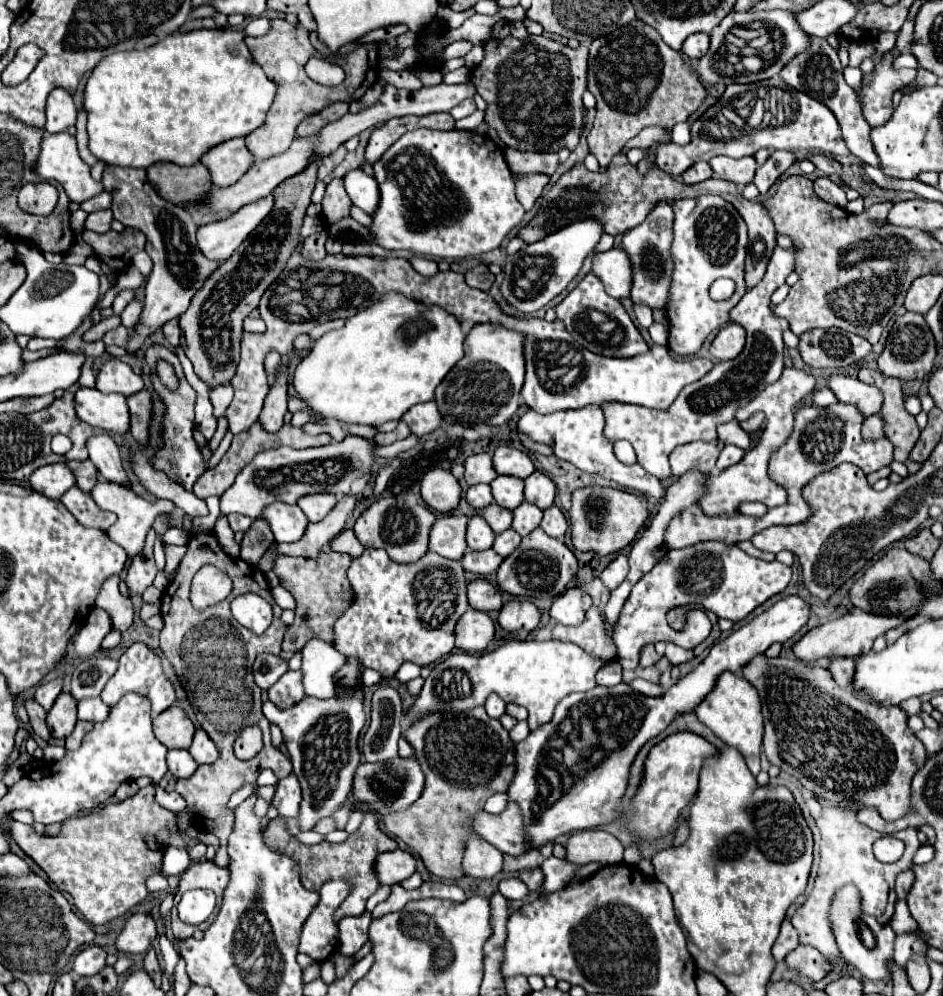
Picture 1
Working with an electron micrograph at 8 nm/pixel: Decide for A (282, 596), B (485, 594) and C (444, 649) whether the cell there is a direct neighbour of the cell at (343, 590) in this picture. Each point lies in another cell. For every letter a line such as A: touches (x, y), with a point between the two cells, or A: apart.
A: touches (290, 594)
B: apart
C: touches (348, 605)

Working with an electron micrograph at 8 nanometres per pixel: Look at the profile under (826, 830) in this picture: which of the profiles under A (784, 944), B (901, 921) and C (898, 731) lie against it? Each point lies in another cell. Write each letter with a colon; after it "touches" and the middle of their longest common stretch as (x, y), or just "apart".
A: touches (796, 930)
B: touches (893, 910)
C: touches (840, 804)

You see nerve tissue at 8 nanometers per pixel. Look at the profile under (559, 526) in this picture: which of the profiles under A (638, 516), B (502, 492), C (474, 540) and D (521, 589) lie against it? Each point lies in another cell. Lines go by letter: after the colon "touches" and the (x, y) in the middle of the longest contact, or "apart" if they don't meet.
A: touches (567, 519)
B: apart
C: apart
D: touches (550, 536)

